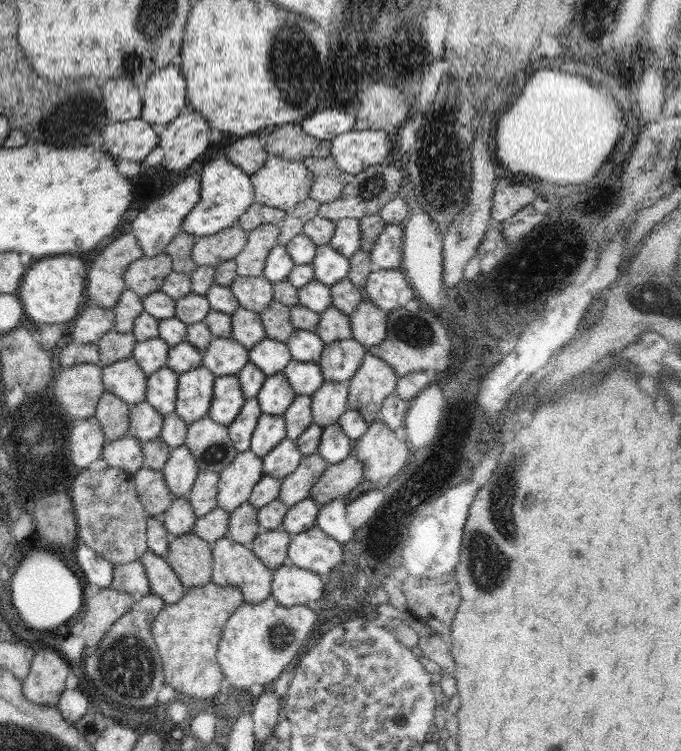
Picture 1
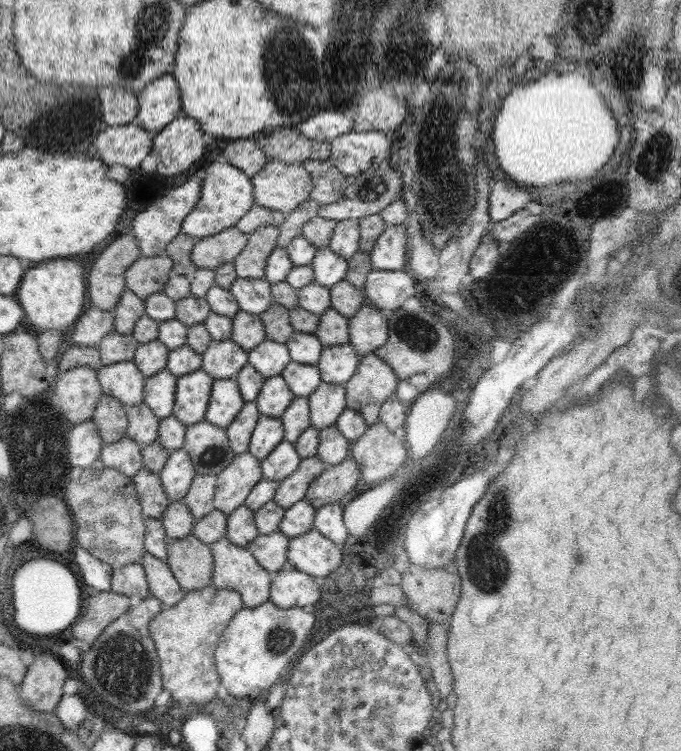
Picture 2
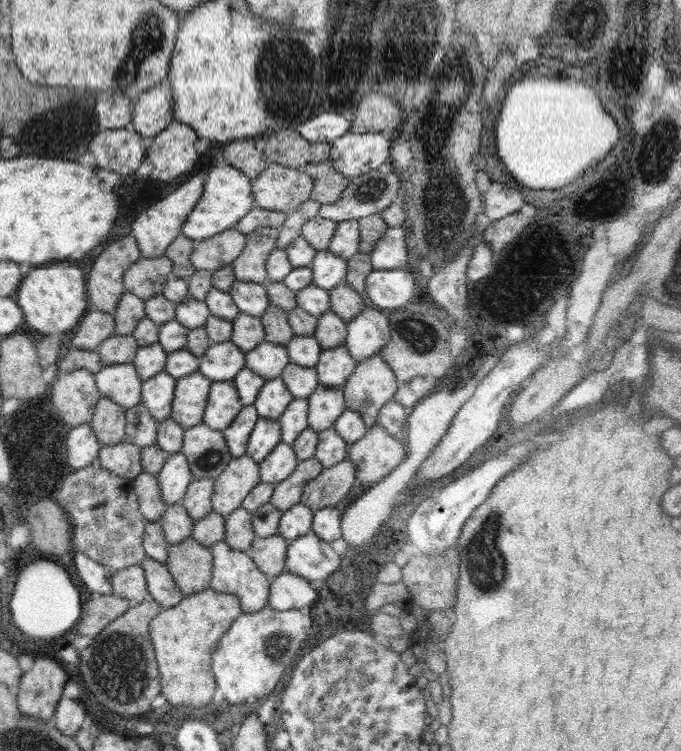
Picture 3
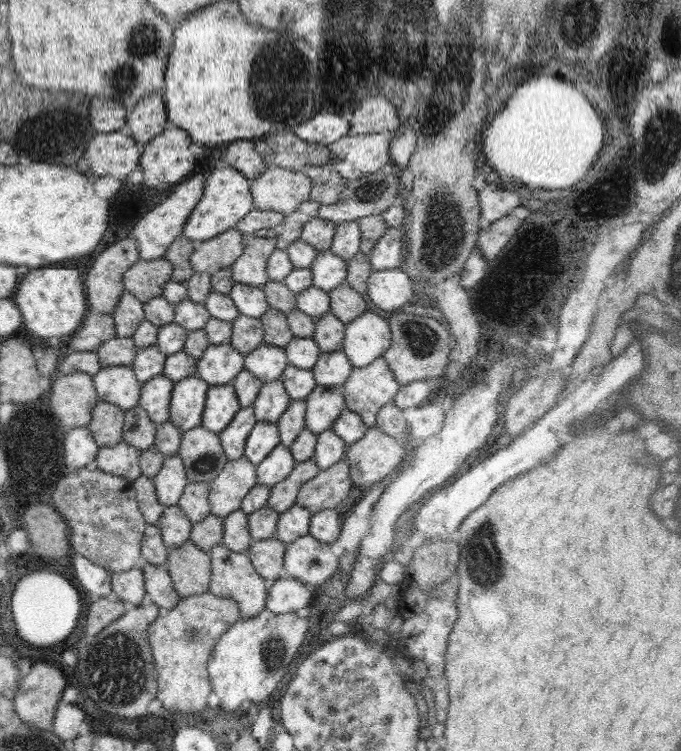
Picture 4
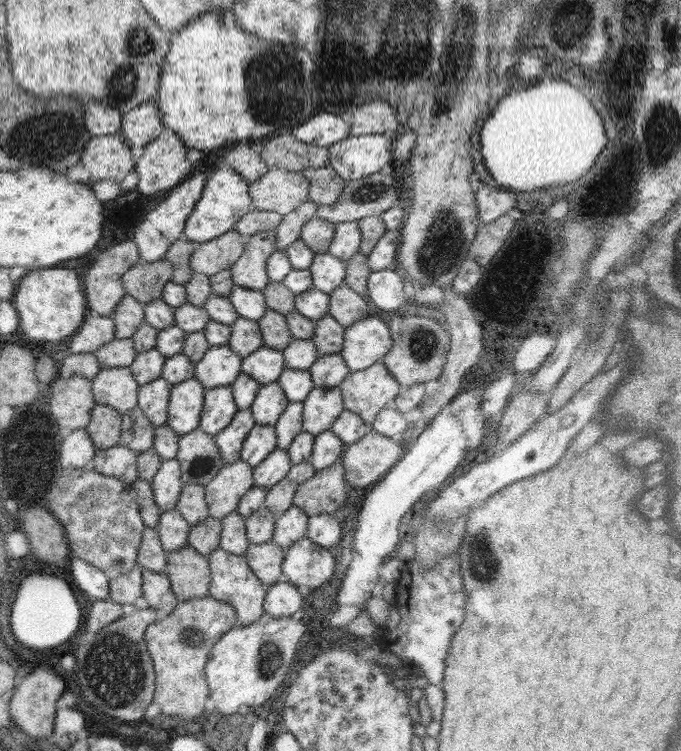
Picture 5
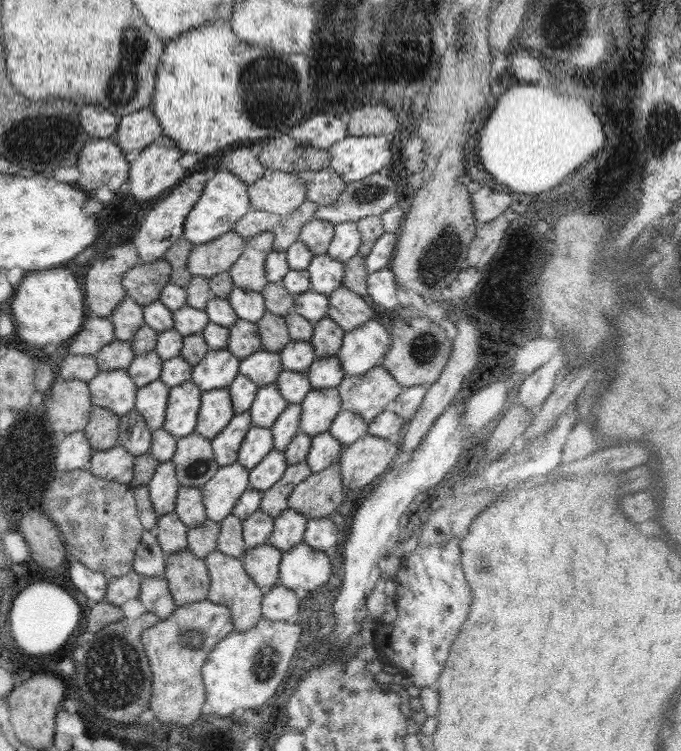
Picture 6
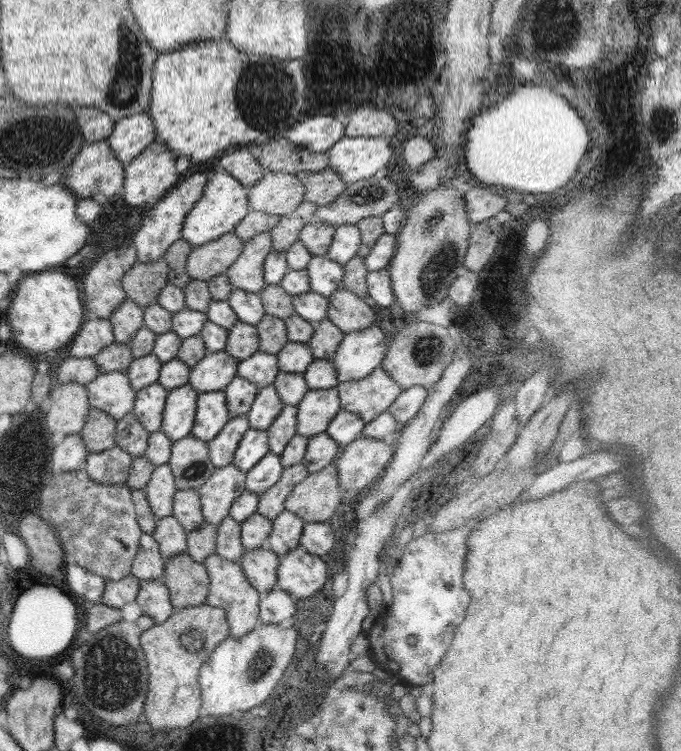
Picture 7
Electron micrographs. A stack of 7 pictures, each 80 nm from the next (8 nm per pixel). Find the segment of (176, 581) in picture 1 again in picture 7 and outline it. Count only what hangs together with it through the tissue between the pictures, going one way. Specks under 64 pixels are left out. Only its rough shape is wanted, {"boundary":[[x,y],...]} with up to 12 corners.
{"boundary":[[142,580],[136,602],[162,624],[175,612],[163,580]]}

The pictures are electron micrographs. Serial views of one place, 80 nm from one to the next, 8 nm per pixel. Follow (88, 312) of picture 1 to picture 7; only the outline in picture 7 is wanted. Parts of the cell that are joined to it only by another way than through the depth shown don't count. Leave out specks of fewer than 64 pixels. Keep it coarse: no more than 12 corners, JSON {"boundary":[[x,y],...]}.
{"boundary":[[109,319],[86,320],[69,354],[93,359],[115,343]]}

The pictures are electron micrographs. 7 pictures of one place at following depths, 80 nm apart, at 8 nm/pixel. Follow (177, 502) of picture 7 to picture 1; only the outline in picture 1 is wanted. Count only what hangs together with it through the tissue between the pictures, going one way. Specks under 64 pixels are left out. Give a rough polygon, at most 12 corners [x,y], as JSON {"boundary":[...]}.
{"boundary":[[199,471],[187,497],[197,517],[217,507],[218,472]]}

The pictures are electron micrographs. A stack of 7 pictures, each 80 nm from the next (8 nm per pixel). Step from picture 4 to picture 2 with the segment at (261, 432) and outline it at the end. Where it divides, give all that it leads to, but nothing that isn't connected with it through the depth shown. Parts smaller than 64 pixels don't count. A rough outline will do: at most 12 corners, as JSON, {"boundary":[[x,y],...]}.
{"boundary":[[260,415],[248,452],[262,460],[282,442],[280,418]]}

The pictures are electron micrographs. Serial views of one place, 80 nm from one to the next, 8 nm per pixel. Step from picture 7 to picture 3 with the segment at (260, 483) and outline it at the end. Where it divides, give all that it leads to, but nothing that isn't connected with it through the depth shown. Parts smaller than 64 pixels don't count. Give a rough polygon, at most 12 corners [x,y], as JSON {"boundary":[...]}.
{"boundary":[[280,441],[259,462],[261,482],[278,484],[297,465],[294,449]]}

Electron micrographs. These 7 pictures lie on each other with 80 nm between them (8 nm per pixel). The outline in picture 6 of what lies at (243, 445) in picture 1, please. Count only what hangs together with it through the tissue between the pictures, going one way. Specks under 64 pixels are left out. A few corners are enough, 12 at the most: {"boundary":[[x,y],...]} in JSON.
{"boundary":[[249,411],[236,414],[210,441],[218,466],[237,462],[252,428]]}

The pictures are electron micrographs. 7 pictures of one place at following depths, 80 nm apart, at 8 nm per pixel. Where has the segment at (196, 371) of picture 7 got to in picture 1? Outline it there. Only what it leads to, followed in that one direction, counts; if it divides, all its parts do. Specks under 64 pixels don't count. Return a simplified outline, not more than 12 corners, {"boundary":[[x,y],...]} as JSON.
{"boundary":[[214,338],[202,365],[214,377],[237,375],[249,351],[232,338]]}

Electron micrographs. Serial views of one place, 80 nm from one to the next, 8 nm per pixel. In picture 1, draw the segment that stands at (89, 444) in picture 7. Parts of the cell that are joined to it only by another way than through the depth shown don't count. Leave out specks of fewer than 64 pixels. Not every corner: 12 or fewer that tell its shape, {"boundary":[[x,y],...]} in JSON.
{"boundary":[[104,391],[95,418],[107,442],[126,436],[130,406]]}

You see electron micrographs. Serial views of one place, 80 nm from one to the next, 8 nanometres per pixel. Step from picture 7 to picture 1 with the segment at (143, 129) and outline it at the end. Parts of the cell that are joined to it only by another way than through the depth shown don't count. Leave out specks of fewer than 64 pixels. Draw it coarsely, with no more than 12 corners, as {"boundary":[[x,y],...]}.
{"boundary":[[179,64],[153,72],[141,117],[160,129],[190,109]]}

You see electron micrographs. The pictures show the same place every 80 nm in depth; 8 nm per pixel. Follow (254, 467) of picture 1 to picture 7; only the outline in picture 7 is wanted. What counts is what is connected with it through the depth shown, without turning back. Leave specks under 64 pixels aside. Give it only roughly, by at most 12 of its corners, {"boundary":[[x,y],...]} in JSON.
{"boundary":[[230,463],[198,490],[204,520],[218,526],[246,491]]}

